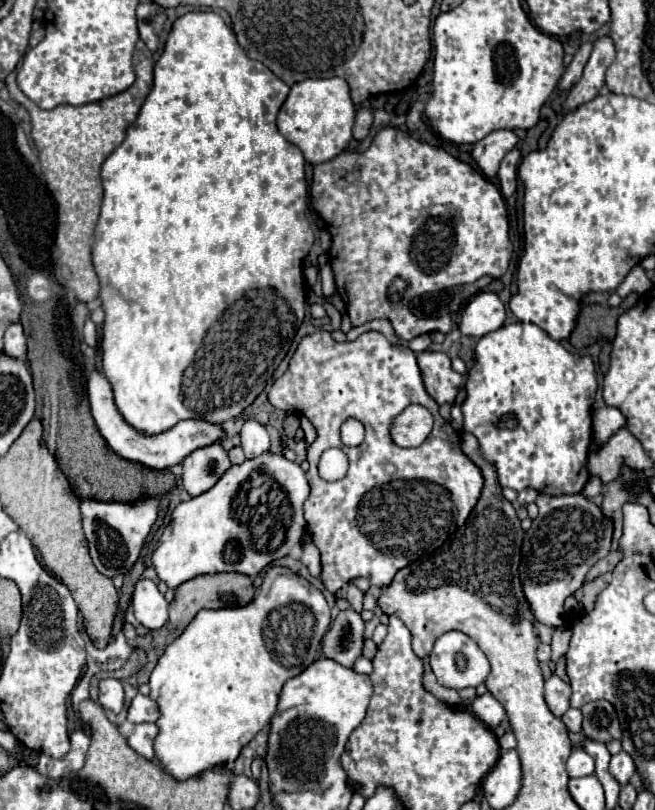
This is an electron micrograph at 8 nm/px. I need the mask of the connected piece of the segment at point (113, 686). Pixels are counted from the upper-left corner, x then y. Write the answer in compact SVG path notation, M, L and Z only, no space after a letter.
M102 679L100 681L100 705L110 713L120 713L124 707L124 689L118 679Z

